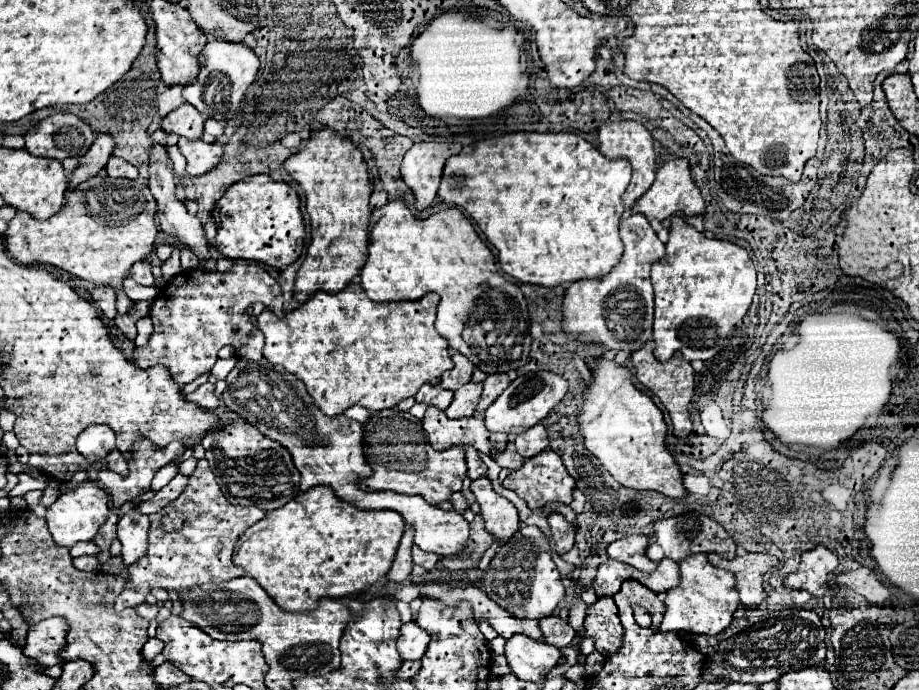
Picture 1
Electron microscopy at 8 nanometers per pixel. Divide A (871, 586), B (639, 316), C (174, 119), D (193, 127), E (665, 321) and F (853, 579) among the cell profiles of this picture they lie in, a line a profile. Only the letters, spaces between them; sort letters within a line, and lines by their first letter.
A F
B
C D
E

